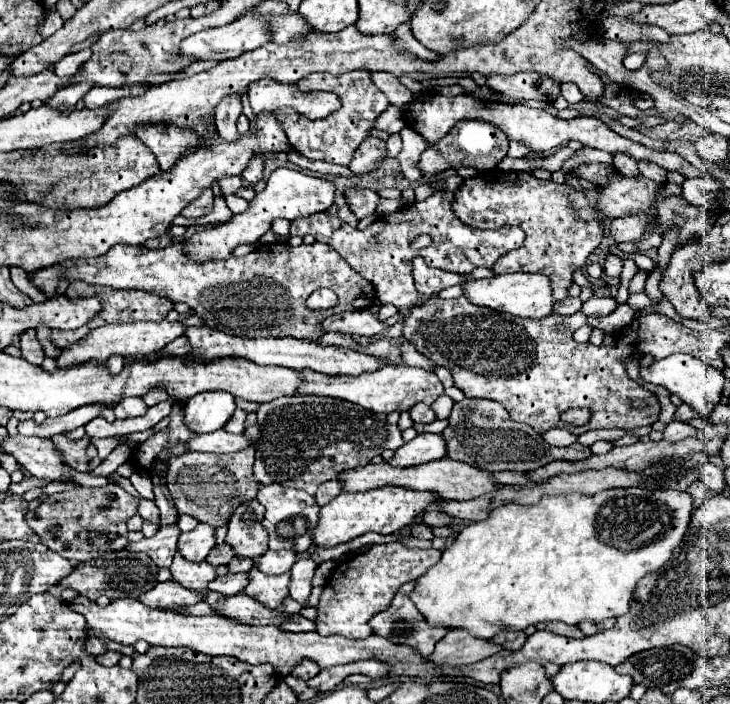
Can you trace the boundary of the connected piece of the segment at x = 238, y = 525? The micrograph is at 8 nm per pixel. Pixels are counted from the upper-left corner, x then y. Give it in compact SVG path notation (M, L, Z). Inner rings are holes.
M254 498L240 504L230 522L226 542L236 550L236 556L256 560L262 552L268 550L268 532L262 526L264 506Z

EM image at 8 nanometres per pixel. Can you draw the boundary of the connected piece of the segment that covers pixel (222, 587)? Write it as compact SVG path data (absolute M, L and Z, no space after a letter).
M238 572L238 574L218 576L208 584L208 590L220 592L224 596L234 596L234 594L240 594L246 586L248 586L248 572Z

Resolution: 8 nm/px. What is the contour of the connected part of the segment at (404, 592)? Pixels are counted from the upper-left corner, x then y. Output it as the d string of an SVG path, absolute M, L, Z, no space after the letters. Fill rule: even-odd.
M416 580L406 582L394 596L390 608L374 614L370 626L374 628L374 634L388 638L394 644L408 644L422 652L422 656L430 656L434 652L434 644L444 638L446 630L450 628L432 626L426 622L426 618L410 600L414 584Z

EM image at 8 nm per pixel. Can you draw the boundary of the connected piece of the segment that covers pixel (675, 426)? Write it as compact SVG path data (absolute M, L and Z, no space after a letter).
M674 420L674 422L666 424L666 428L664 428L664 438L666 438L666 440L682 440L684 436L690 436L692 432L694 432L694 428L692 428L690 424Z

